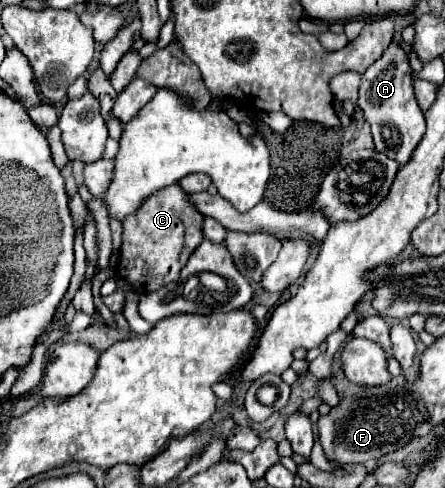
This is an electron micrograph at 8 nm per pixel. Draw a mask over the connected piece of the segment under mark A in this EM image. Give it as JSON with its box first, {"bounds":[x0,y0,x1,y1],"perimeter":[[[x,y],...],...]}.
{"bounds":[358,40,426,164],"perimeter":[[[392,40],[386,52],[364,72],[358,104],[372,128],[376,150],[390,156],[392,160],[398,160],[398,164],[406,164],[412,156],[412,150],[426,132],[426,124],[424,114],[414,98],[414,72],[410,58],[398,42]]]}

